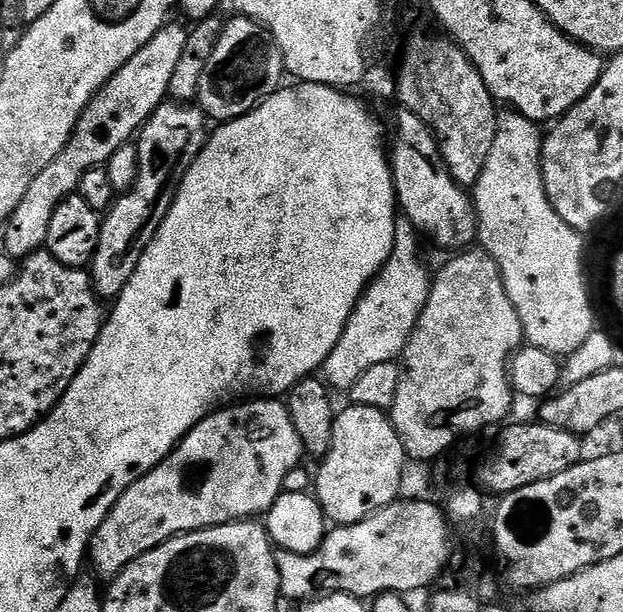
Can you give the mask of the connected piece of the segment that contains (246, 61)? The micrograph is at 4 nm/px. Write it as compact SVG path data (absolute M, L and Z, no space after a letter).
M234 16L222 27L222 34L218 38L216 48L212 48L212 56L204 64L204 76L200 76L200 88L196 99L207 119L215 123L231 122L233 118L242 118L256 109L264 99L270 98L283 85L282 78L286 74L286 65L282 59L280 48L274 42L270 31L253 18Z

